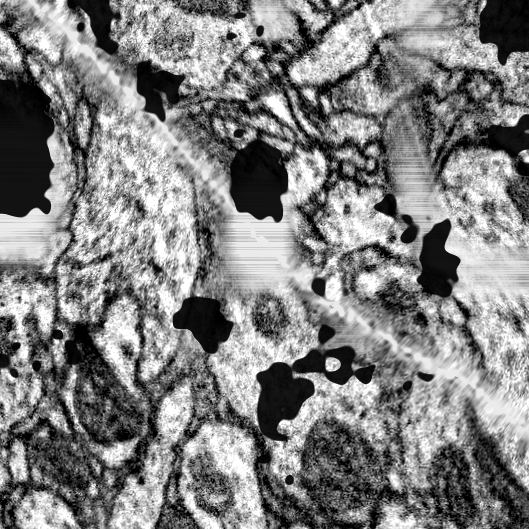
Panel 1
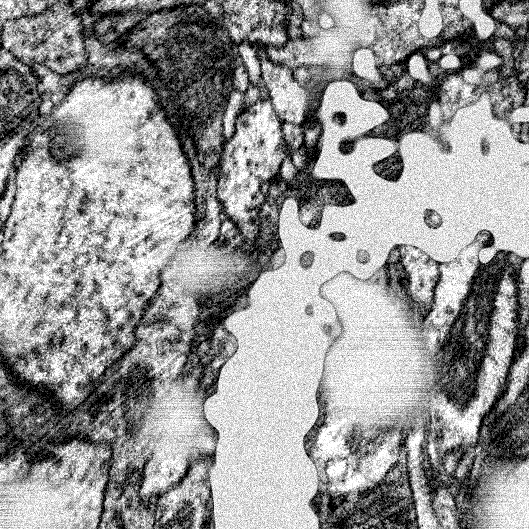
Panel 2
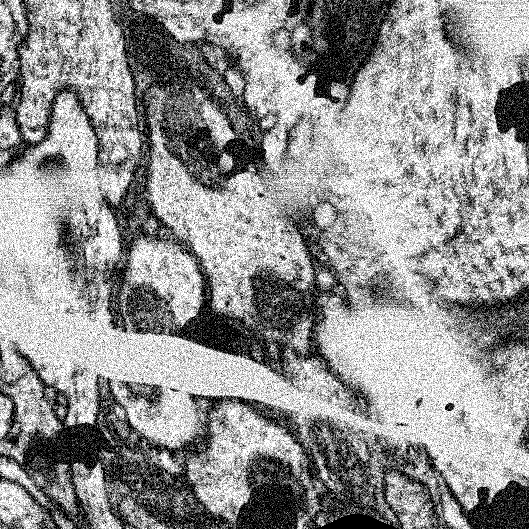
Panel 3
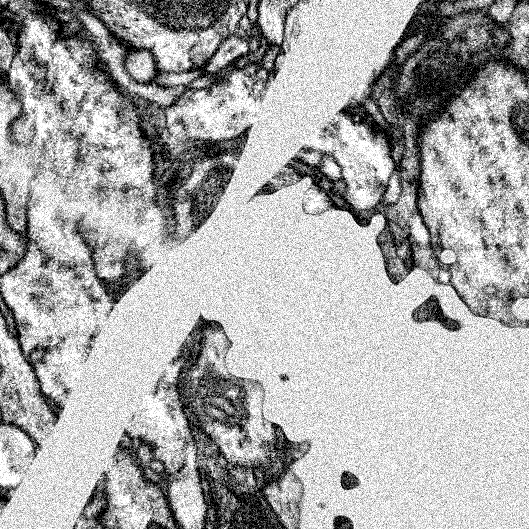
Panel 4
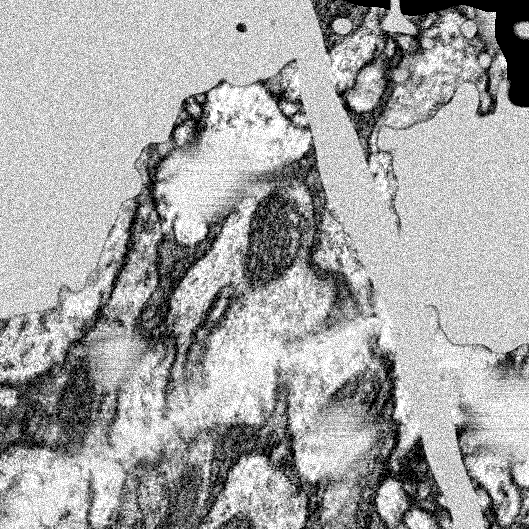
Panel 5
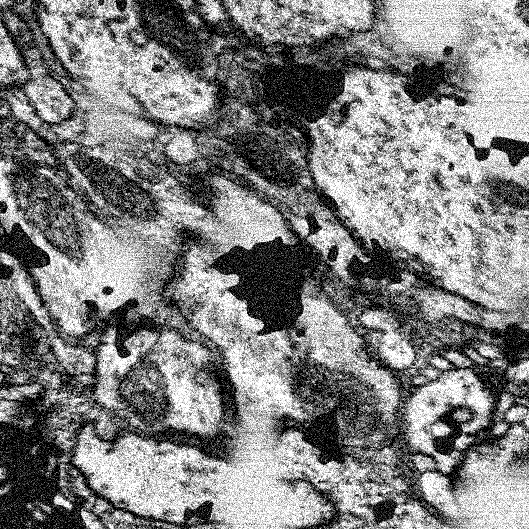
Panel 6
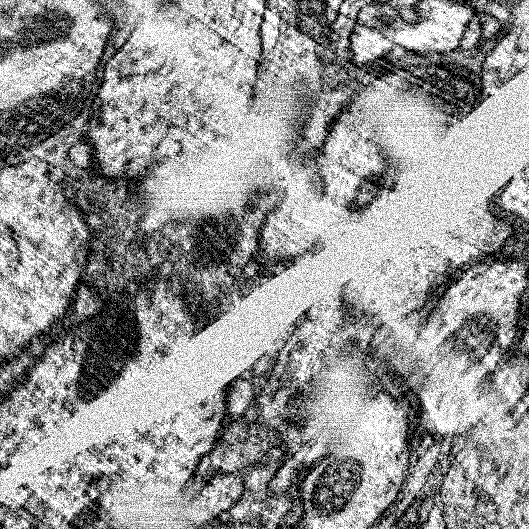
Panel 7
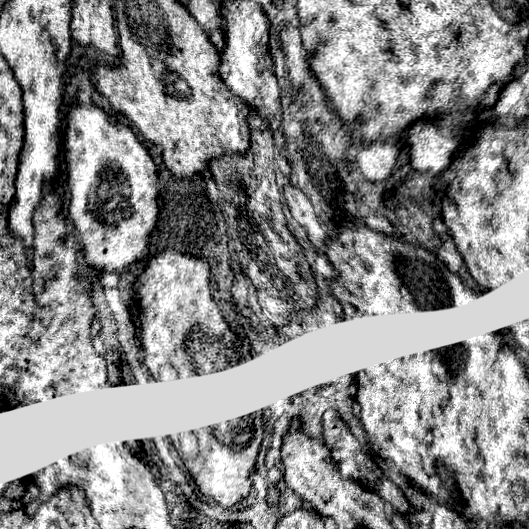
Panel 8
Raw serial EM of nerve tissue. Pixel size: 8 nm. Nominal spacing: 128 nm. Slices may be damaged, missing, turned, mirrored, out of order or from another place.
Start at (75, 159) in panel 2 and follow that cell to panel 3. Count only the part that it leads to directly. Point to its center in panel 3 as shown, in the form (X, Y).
(434, 126)

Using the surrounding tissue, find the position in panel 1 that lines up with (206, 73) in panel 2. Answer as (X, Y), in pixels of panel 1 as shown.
(399, 135)

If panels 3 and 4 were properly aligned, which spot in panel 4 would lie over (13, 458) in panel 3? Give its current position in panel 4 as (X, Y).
(109, 527)

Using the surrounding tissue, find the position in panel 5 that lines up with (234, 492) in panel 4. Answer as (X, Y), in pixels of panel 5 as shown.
(333, 528)

